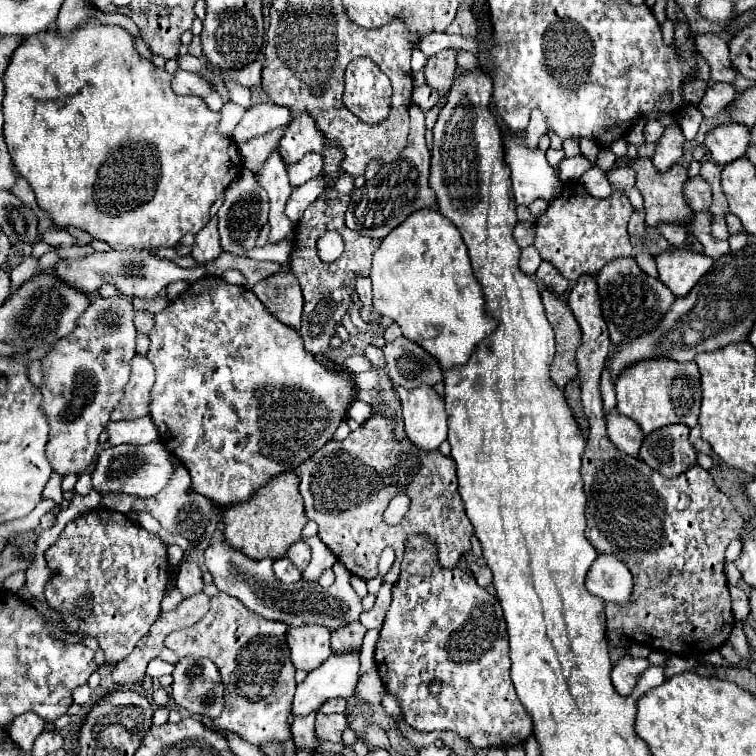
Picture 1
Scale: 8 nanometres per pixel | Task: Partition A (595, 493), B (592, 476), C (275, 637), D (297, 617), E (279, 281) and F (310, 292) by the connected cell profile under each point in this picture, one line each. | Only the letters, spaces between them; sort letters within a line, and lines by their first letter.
A B
C
D
E
F

